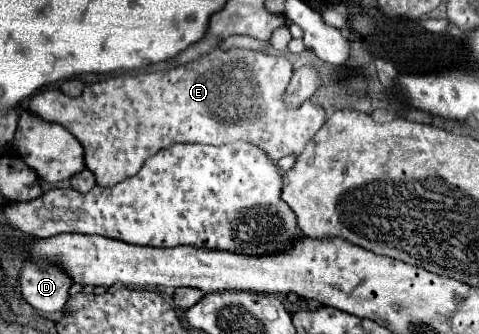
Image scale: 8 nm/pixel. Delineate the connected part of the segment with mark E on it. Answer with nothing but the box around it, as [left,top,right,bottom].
[29,49,325,187]

